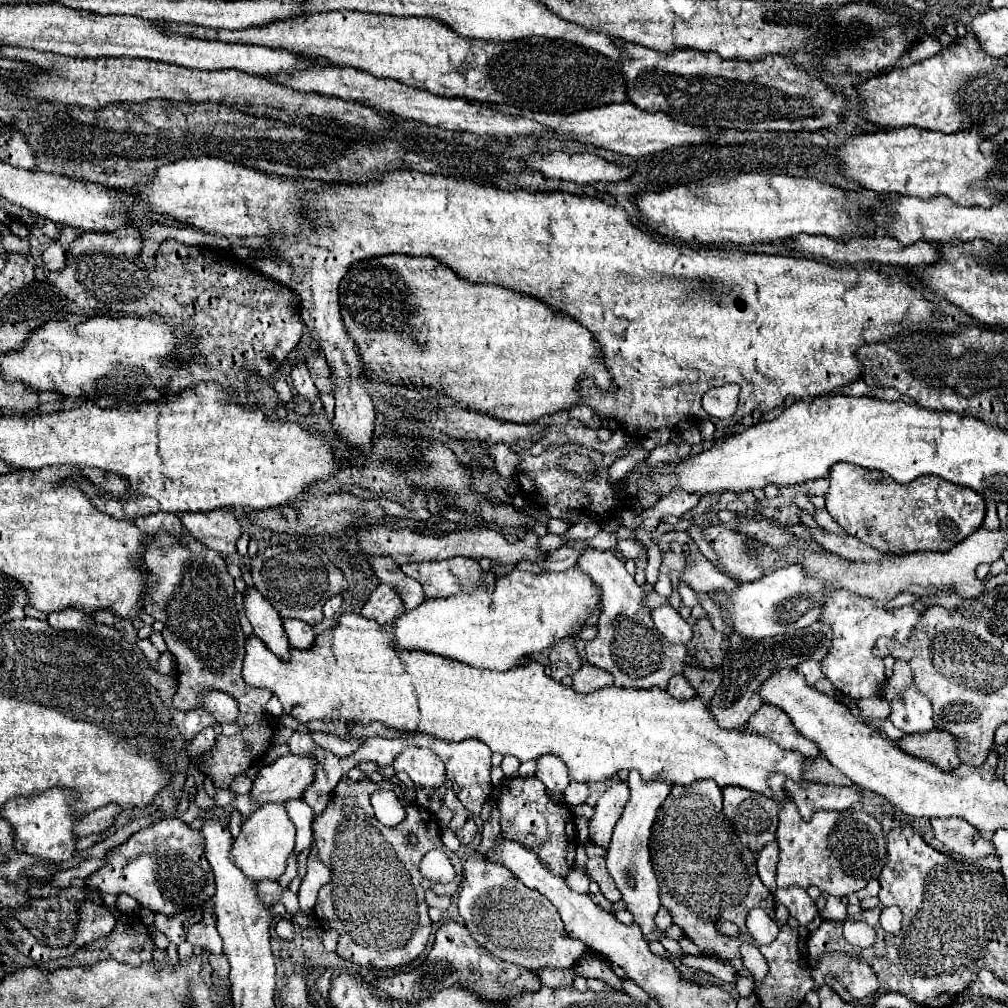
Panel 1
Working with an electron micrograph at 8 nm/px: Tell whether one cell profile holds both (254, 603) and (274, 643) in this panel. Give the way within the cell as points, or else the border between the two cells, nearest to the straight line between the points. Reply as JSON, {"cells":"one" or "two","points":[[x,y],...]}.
{"cells":"one","points":[[269,622]]}

